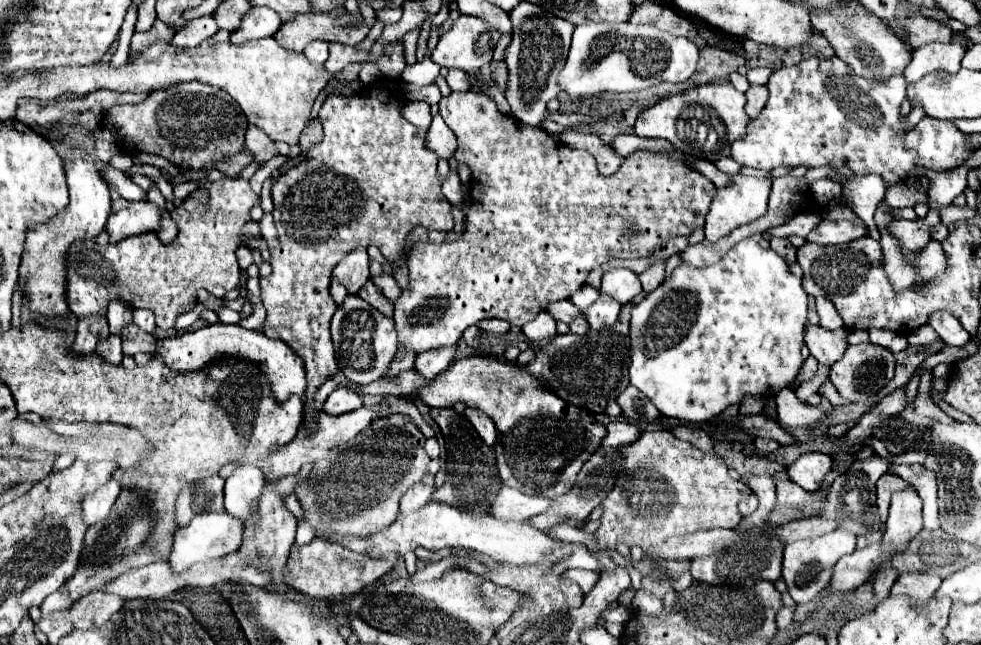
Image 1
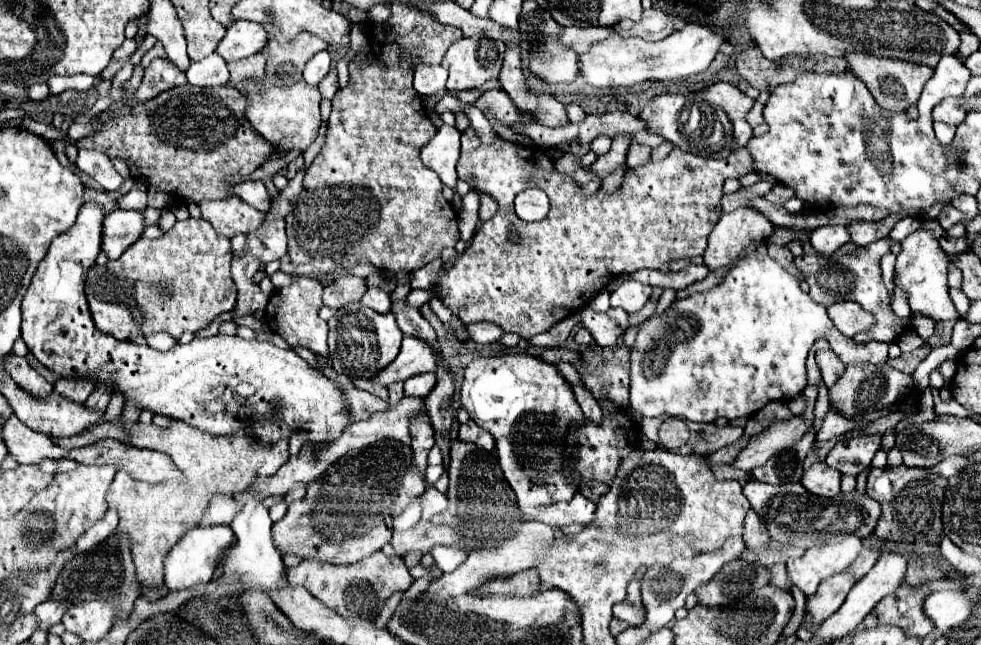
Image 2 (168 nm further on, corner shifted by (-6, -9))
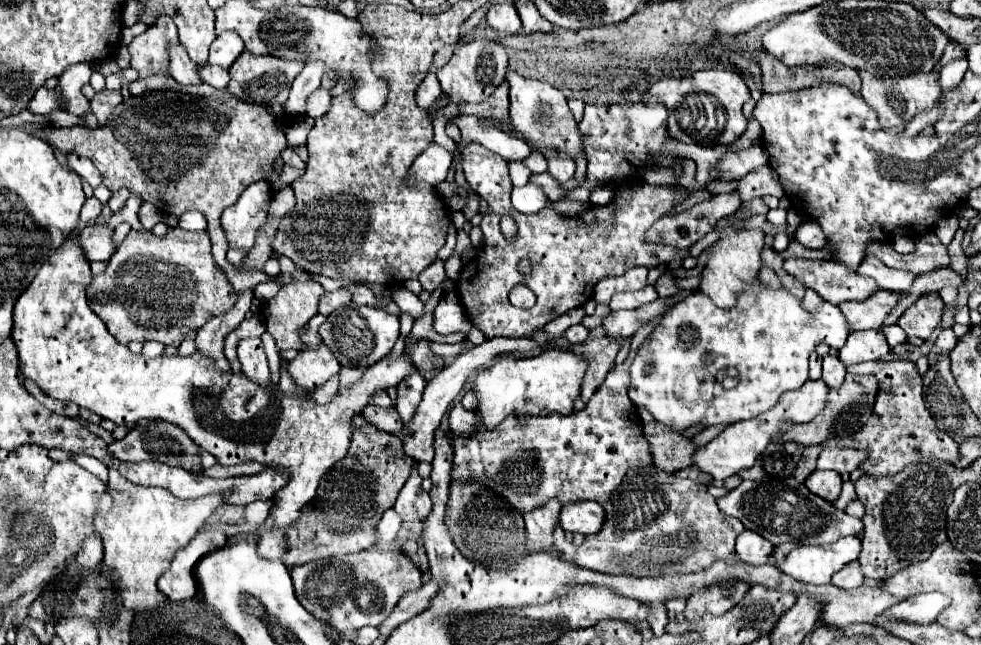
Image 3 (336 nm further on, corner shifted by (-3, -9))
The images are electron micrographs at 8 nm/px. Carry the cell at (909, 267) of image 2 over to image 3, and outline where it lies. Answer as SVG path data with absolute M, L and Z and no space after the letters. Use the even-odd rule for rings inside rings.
M865 258L859 264L857 272L863 276L871 276L879 288L891 290L891 292L909 292L909 288L913 286L913 282L917 278L917 274L913 274L913 272L893 270L875 258Z

